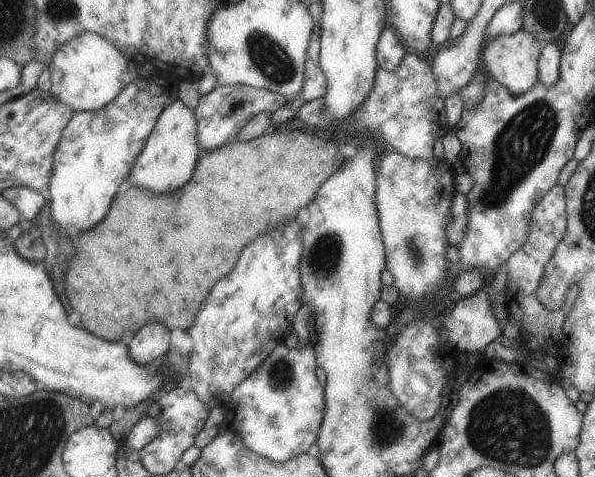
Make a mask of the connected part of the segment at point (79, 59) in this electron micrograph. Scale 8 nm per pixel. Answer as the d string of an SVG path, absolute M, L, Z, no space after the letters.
M82 33L65 42L55 53L48 69L53 76L50 92L74 112L96 114L115 100L138 77L140 62L128 58L111 40L98 33Z

